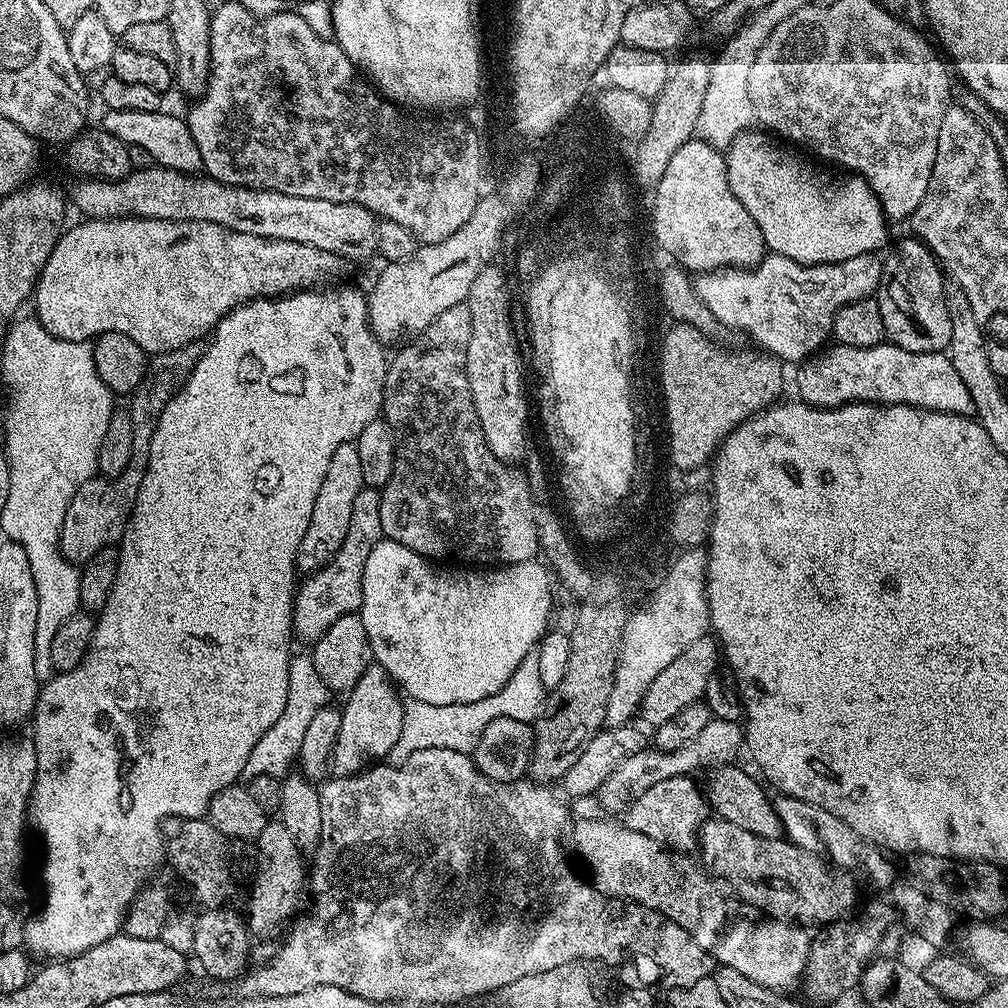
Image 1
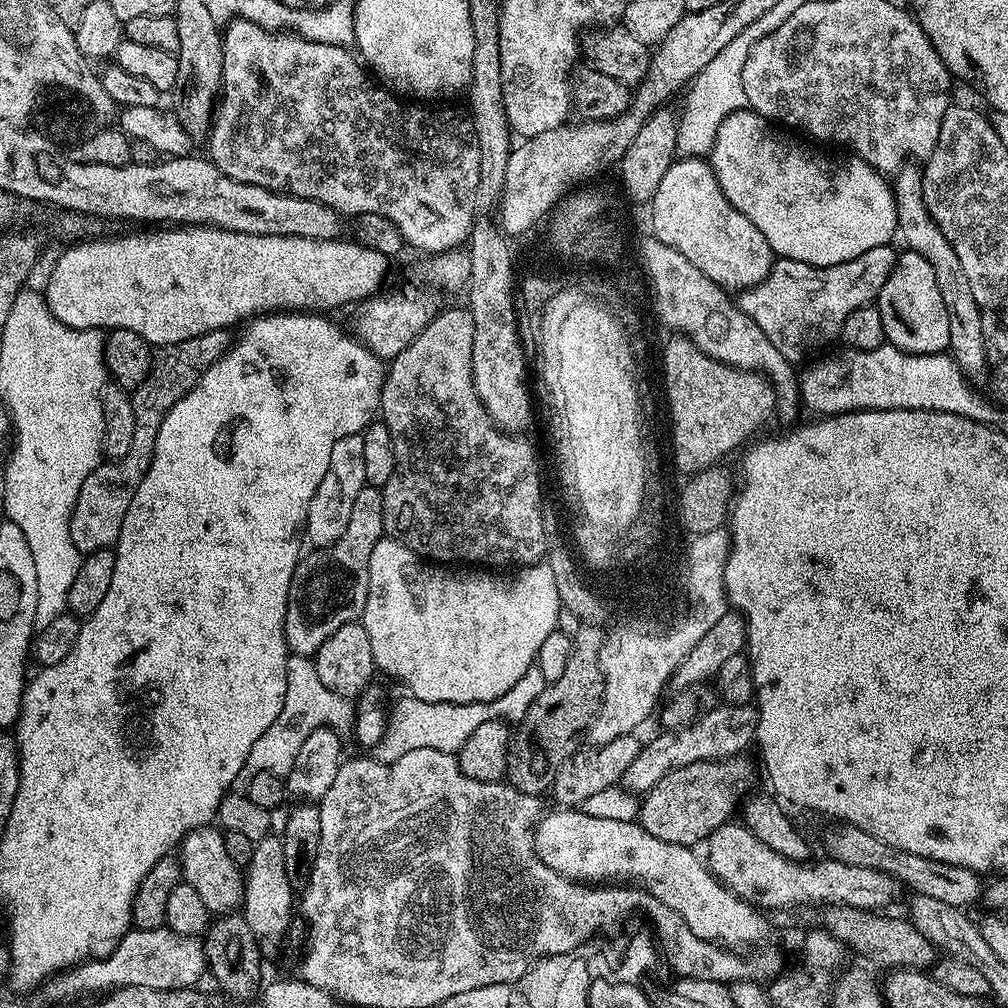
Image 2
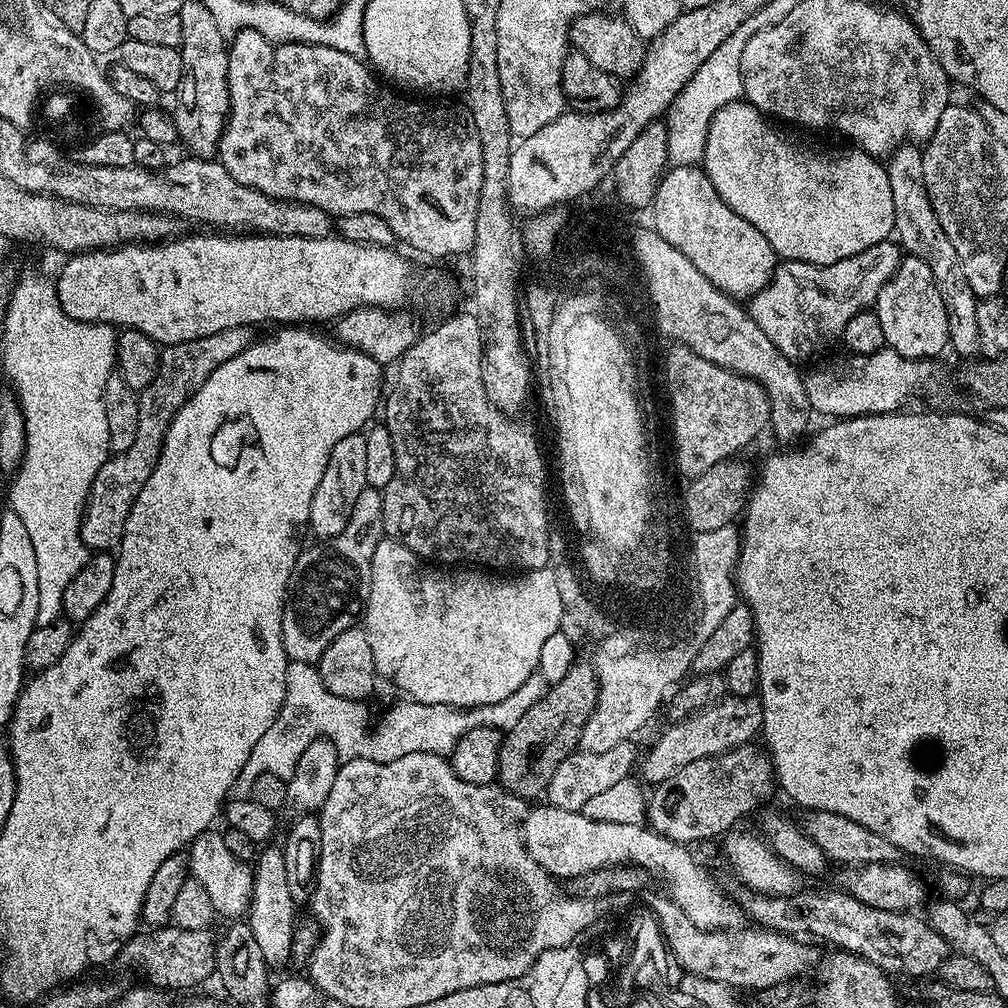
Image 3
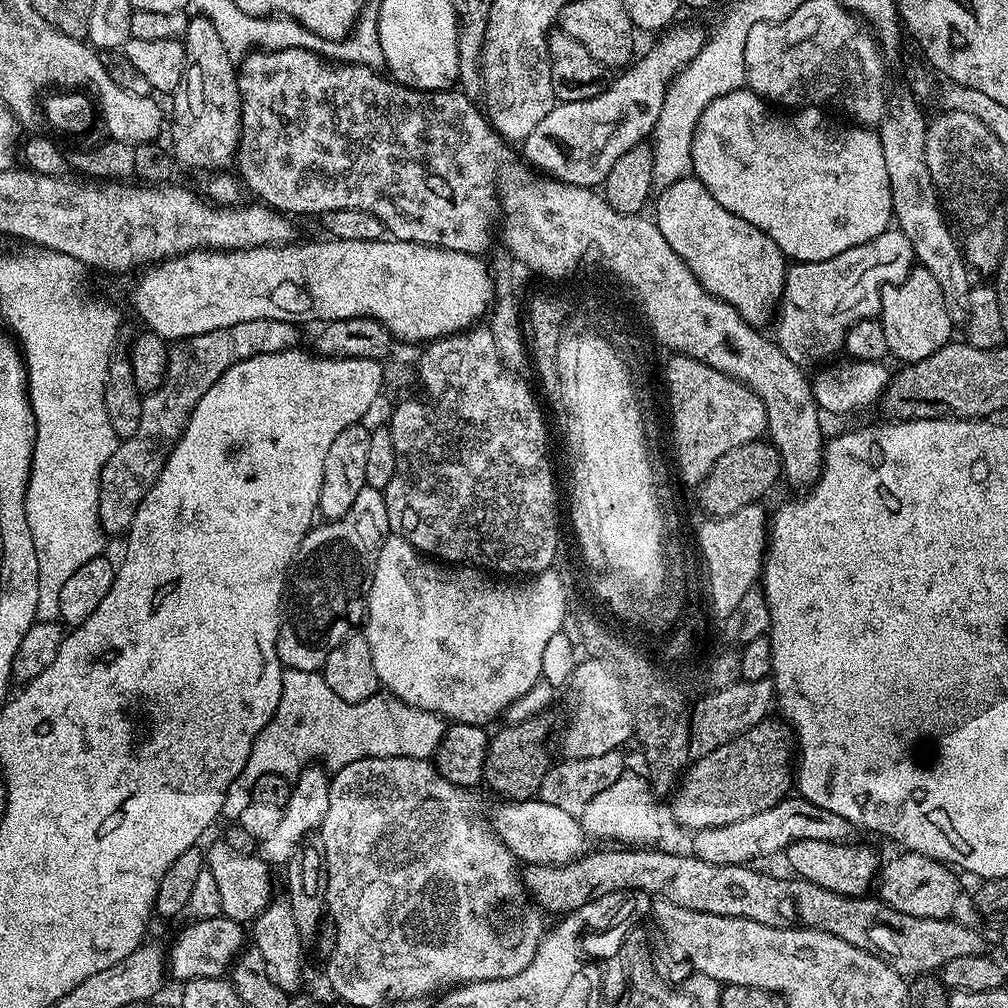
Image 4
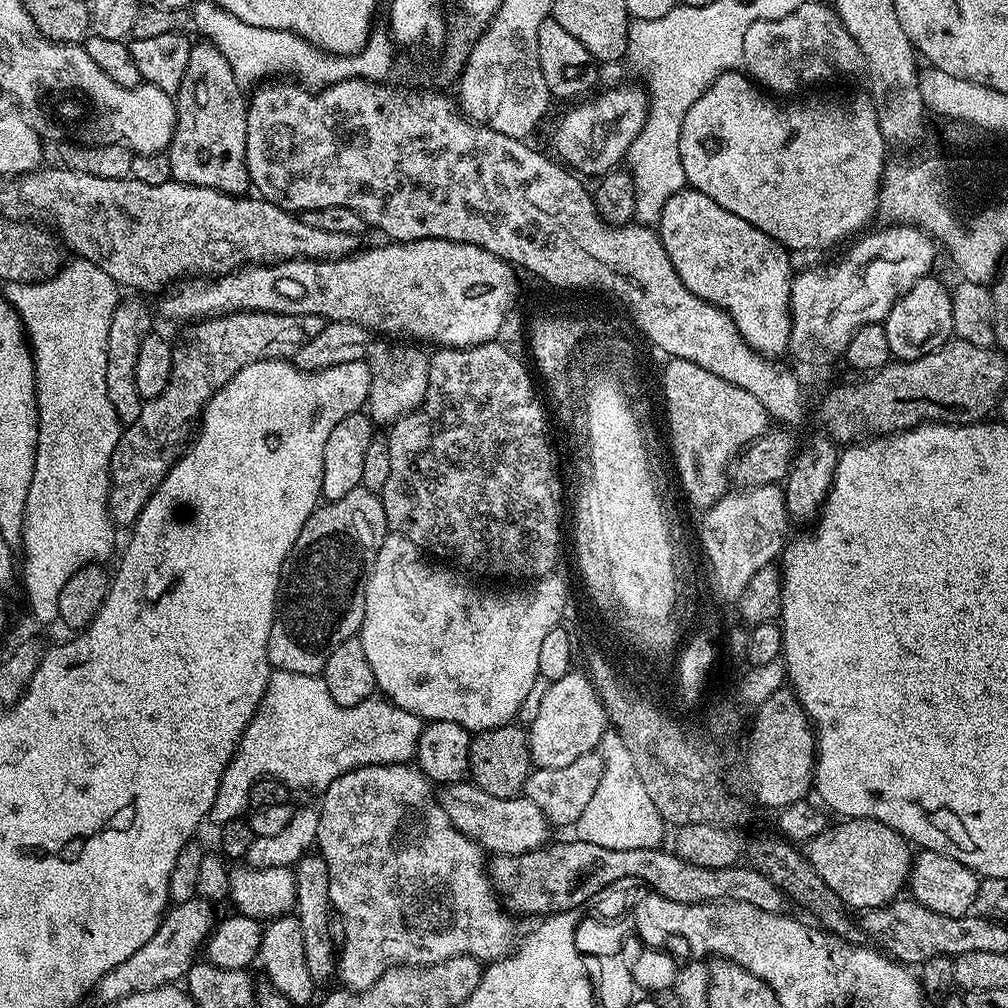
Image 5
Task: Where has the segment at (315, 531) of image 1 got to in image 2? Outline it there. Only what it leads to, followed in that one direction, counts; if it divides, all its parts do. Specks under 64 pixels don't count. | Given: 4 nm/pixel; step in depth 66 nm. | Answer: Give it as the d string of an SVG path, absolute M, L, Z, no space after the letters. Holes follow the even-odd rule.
M363 435L338 438L330 454L330 466L326 466L326 475L322 477L322 486L310 498L308 520L304 523L306 540L316 550L323 550L338 542L346 534L346 525L350 523L350 513L354 510L354 501L366 486L366 450L362 446Z

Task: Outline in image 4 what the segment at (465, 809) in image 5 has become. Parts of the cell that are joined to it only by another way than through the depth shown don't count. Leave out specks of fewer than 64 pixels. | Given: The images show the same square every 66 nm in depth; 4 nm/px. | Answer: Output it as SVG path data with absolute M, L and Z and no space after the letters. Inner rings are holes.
M538 798L500 802L492 816L490 812L490 823L496 837L516 855L517 861L525 865L565 864L583 856L586 851L586 833L579 819Z

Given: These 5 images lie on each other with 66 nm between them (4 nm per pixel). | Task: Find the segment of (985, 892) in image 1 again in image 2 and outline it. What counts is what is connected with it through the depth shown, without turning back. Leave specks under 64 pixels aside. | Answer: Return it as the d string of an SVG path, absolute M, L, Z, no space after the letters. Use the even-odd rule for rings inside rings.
M844 824L836 828L838 829L833 832L828 842L828 846L832 850L830 852L831 859L837 860L838 862L846 862L846 866L866 866L866 870L885 872L897 885L905 884L909 888L909 893L926 895L927 897L934 898L936 901L943 901L949 906L958 907L963 910L968 908L967 904L972 904L975 900L977 903L981 899L981 877L969 868L954 866L946 862L938 862L934 858L922 858L918 854L910 854L906 850L898 850L894 846L890 846L886 842L874 838L874 834L866 834L866 830L856 828L853 824Z

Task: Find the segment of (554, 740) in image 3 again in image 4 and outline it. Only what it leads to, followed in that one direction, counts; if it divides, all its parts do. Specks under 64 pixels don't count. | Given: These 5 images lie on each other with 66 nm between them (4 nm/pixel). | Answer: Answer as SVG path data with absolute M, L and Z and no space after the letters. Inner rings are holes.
M547 715L531 716L529 720L508 722L501 732L492 732L484 763L485 785L489 784L505 801L531 800L539 793L542 778L550 767L548 760Z

